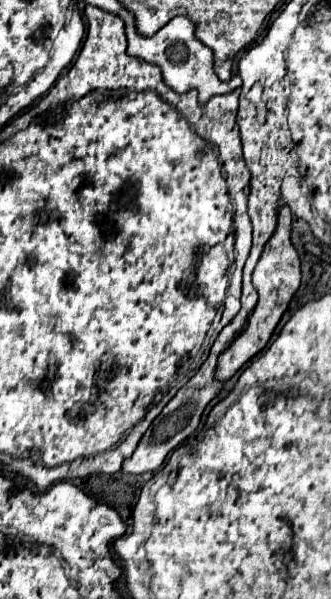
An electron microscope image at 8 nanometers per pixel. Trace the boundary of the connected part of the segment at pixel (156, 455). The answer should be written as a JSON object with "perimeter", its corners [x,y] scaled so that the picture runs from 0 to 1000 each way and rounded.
{"perimeter":[[[785,374],[767,377],[767,407],[761,407],[767,414],[761,414],[761,421],[755,421],[755,427],[749,427],[749,434],[743,434],[743,444],[737,444],[737,477],[731,477],[731,514],[725,514],[725,521],[707,528],[707,538],[695,538],[695,541],[659,558],[659,564],[653,564],[640,584],[634,584],[634,594],[628,594],[622,604],[604,611],[604,618],[562,638],[562,644],[550,644],[550,648],[538,651],[538,658],[495,678],[495,684],[483,688],[483,694],[453,708],[453,715],[447,715],[441,725],[429,728],[423,741],[411,745],[405,758],[375,768],[375,775],[369,775],[369,785],[375,785],[375,788],[387,788],[387,791],[429,791],[429,788],[453,788],[453,785],[483,781],[483,775],[495,771],[495,765],[502,765],[532,745],[544,745],[568,728],[586,725],[586,718],[592,718],[598,708],[604,708],[604,694],[610,694],[616,681],[622,681],[628,671],[665,654],[671,641],[665,641],[665,638],[647,638],[647,614],[653,614],[659,591],[665,591],[665,588],[695,574],[695,568],[737,548],[743,528],[761,521],[761,514],[773,511],[773,501],[779,501],[773,481],[761,477],[755,461],[761,461],[761,451],[767,451],[767,444],[773,444],[773,437],[779,437],[779,431],[785,431],[792,411],[798,411],[798,394],[792,394],[792,391],[804,387],[804,394],[810,394],[810,391],[822,387],[822,381],[810,384],[810,374],[798,374],[798,381],[804,381],[804,384],[785,387]]]}

